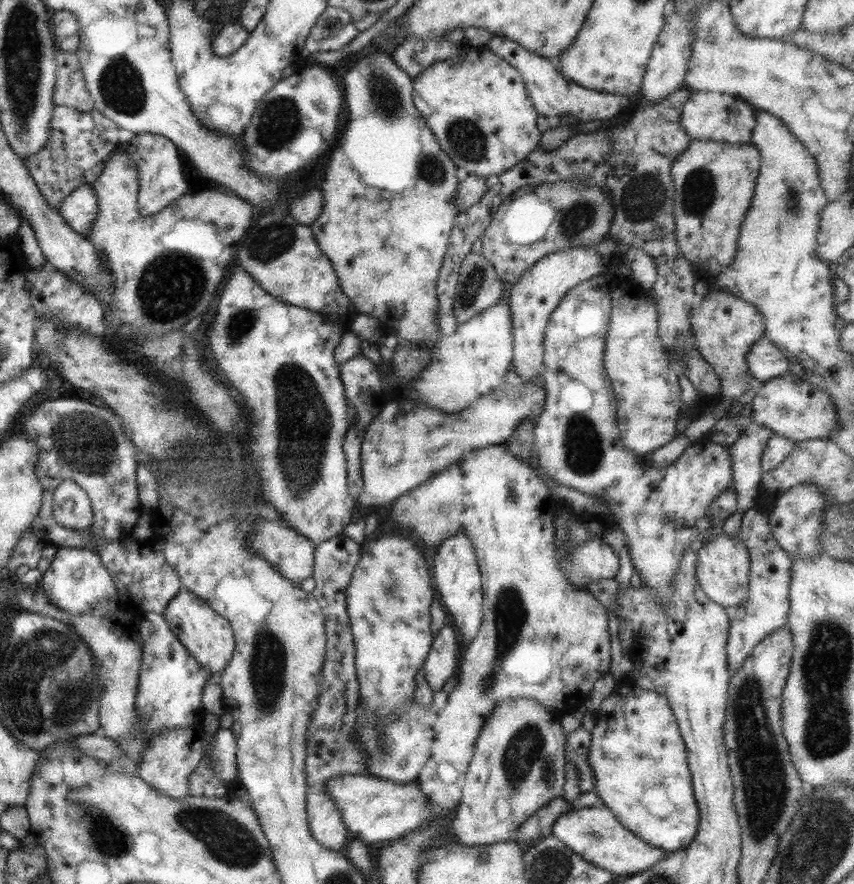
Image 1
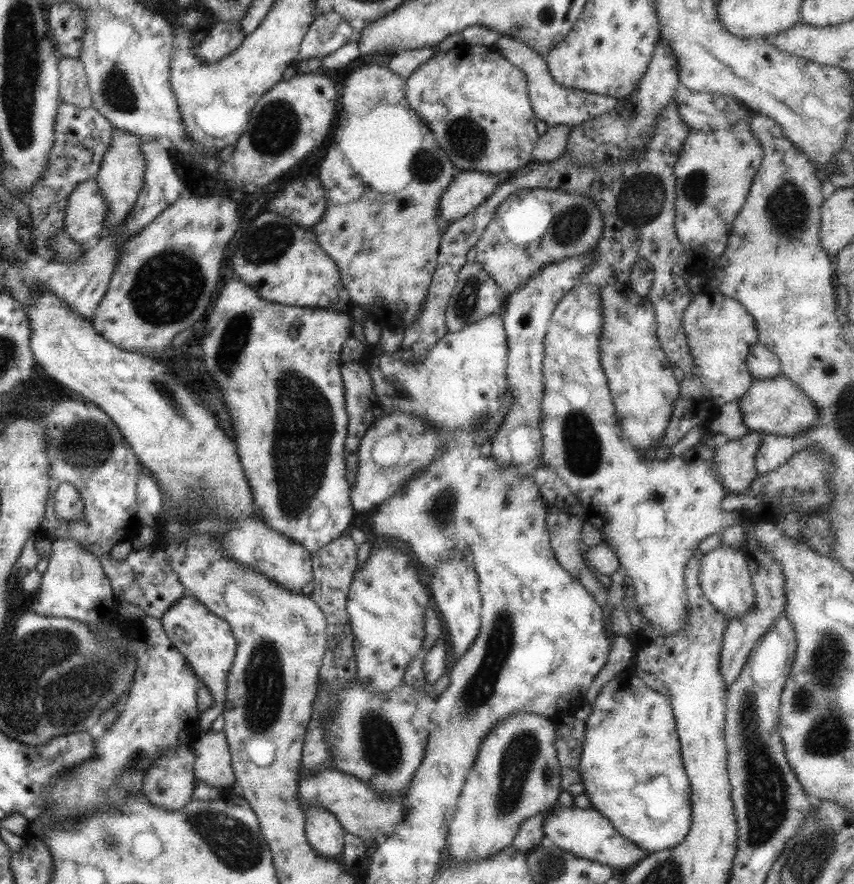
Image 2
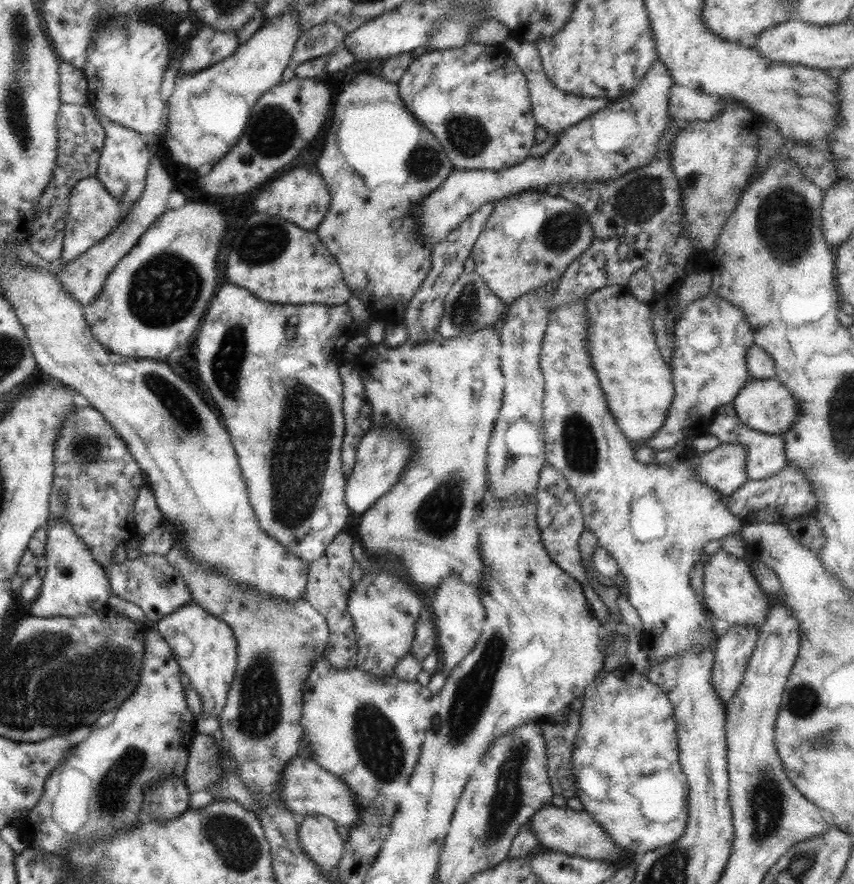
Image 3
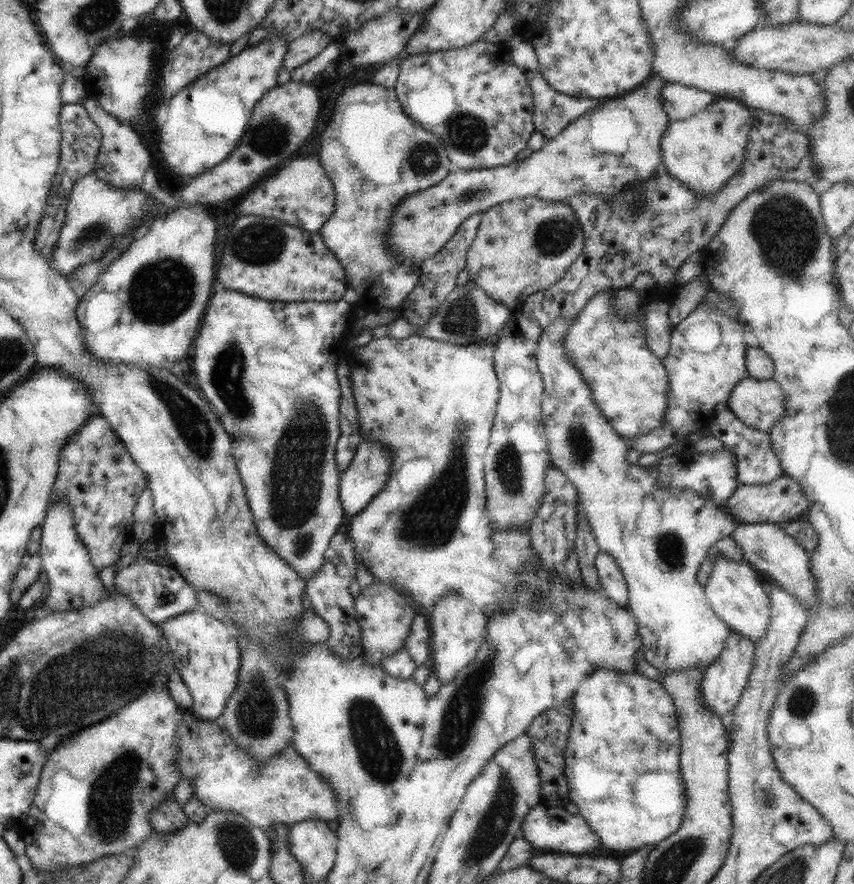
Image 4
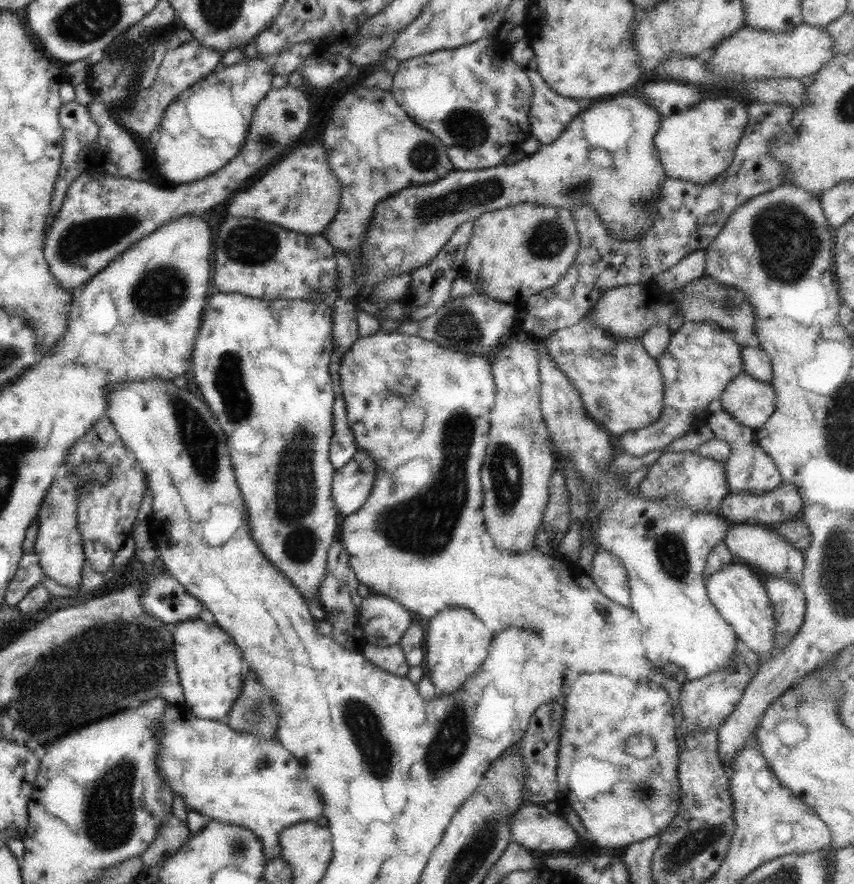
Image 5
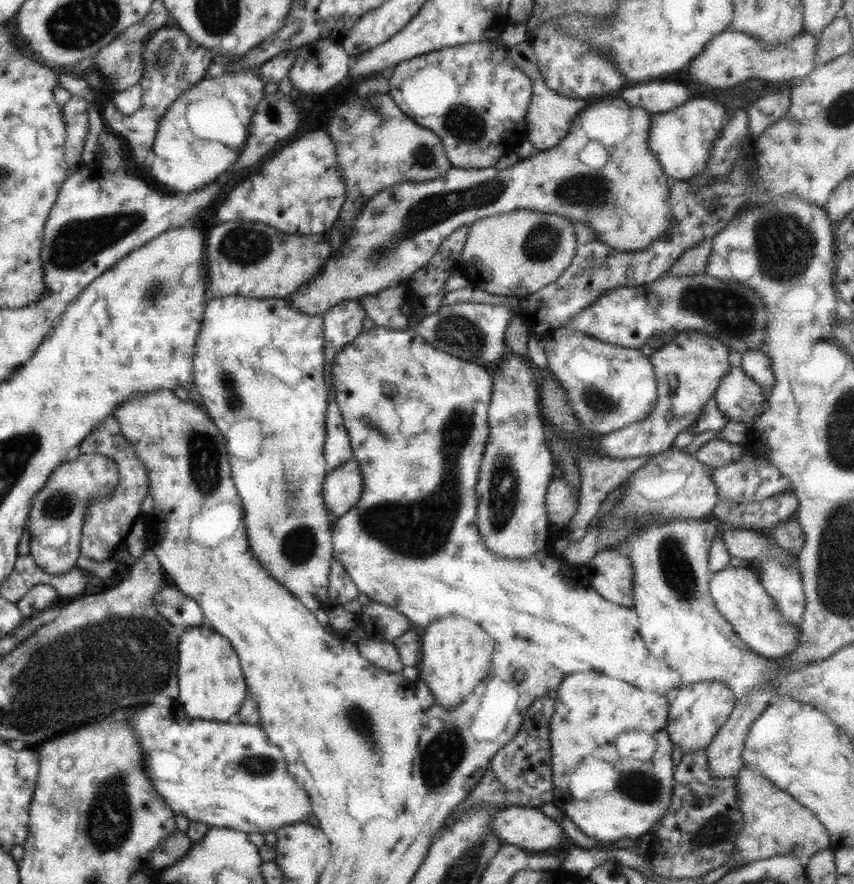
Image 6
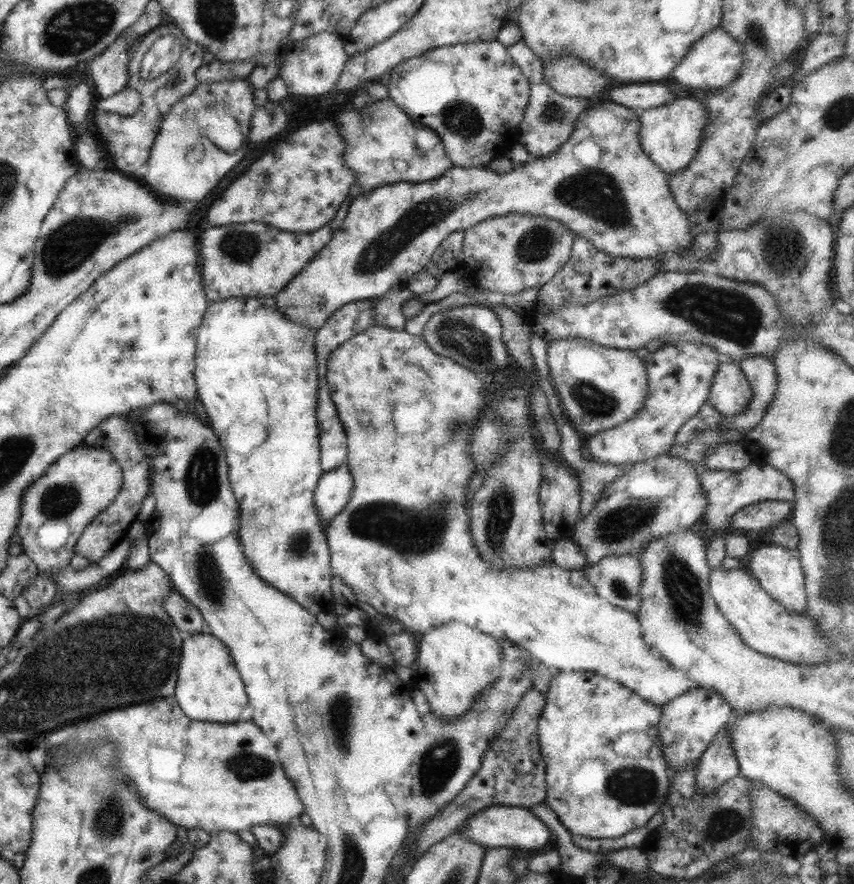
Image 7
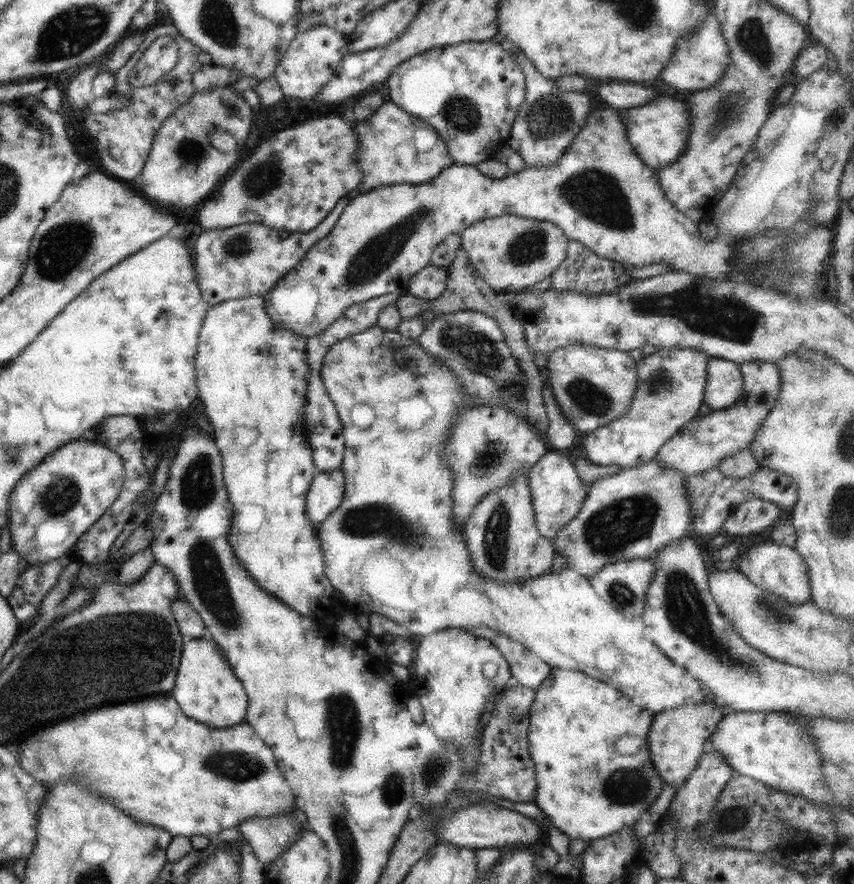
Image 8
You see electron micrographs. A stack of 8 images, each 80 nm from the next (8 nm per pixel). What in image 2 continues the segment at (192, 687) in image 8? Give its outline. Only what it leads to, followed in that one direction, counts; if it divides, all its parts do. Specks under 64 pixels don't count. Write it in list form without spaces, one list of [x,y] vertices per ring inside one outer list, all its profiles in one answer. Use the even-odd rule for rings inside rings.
[[[183,596],[168,608],[162,616],[162,624],[172,644],[185,658],[194,675],[208,687],[213,698],[213,705],[199,713],[199,726],[201,731],[210,732],[210,724],[223,712],[226,698],[226,679],[232,668],[237,642],[228,622],[210,613],[206,606],[192,596]]]

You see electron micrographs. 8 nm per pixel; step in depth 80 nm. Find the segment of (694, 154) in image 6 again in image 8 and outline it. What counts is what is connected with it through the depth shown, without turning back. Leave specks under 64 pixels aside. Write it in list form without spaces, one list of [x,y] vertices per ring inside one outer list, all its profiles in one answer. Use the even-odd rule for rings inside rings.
[[[673,97],[656,98],[644,106],[624,109],[621,113],[628,141],[638,158],[650,168],[660,170],[663,166],[676,162],[678,157],[685,154],[688,136],[690,136],[691,113],[682,100]]]

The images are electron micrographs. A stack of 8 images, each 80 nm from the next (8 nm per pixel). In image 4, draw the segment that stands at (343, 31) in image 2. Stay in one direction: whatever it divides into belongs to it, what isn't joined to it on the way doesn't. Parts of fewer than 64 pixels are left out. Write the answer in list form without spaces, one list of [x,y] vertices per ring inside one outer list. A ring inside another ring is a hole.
[[[313,30],[303,34],[287,44],[282,65],[291,73],[318,56],[332,41],[336,41],[336,38],[332,38],[323,30]]]

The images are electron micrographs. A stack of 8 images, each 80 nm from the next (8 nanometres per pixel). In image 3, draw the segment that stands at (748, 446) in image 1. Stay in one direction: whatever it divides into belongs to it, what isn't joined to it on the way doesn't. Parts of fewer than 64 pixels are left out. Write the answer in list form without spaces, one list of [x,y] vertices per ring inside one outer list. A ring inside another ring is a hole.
[[[723,443],[708,452],[700,452],[689,446],[680,457],[693,466],[700,482],[717,490],[724,499],[748,480],[747,450],[741,444]]]

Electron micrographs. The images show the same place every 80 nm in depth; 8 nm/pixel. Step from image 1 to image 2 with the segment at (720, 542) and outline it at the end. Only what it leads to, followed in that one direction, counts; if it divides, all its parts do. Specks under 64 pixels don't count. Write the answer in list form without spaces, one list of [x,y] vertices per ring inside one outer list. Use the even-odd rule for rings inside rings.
[[[721,544],[708,554],[700,554],[700,575],[698,580],[703,594],[726,620],[734,616],[748,615],[754,607],[755,592],[752,588],[750,570],[746,563],[746,554],[734,546]]]

